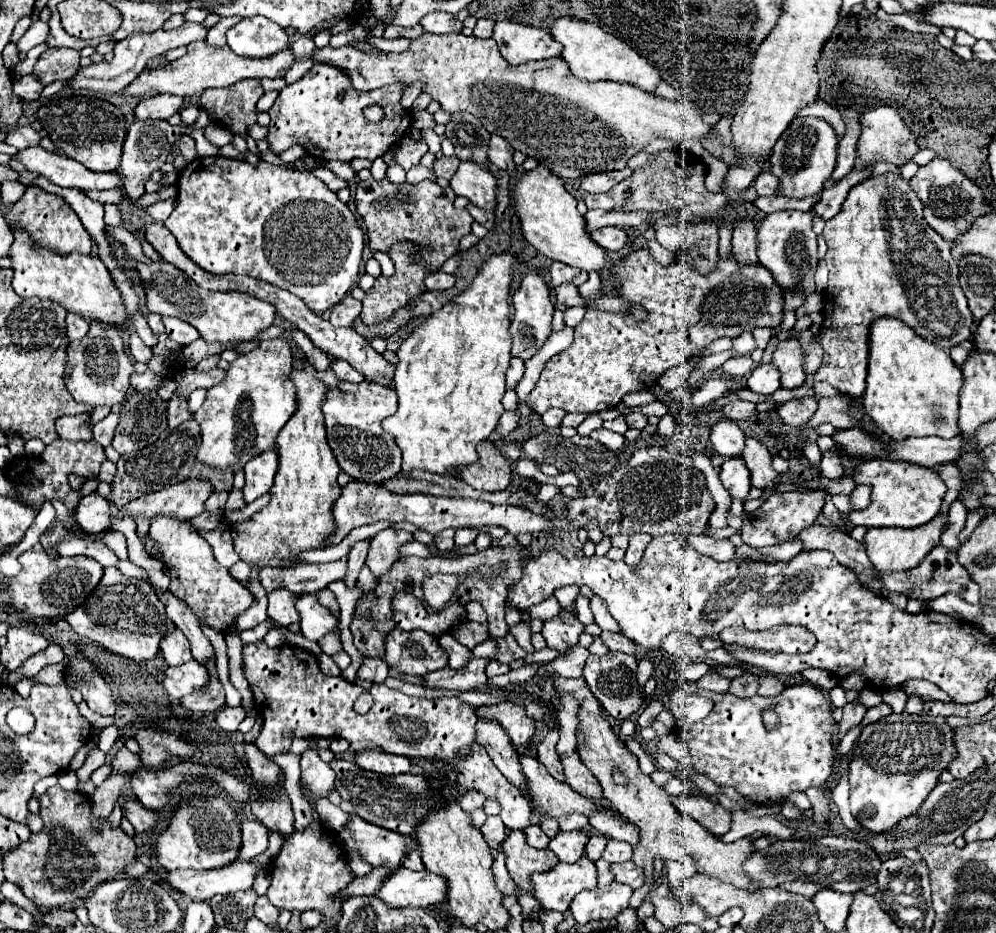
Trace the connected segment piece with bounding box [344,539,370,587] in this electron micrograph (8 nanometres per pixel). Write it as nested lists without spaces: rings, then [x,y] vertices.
[[[370,539],[358,541],[358,543],[352,547],[352,551],[350,551],[350,557],[348,557],[350,567],[348,567],[348,573],[346,573],[346,577],[344,577],[344,583],[346,583],[348,587],[354,587],[354,585],[356,585],[358,573],[360,573],[362,565],[364,565],[364,559],[366,559],[366,553],[368,553],[368,543],[370,543]]]

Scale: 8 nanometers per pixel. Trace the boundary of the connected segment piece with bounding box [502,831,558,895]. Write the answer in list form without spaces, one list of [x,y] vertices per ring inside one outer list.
[[[512,831],[502,845],[502,851],[506,853],[506,865],[512,881],[528,895],[532,895],[532,873],[548,871],[558,863],[558,857],[550,849],[530,847],[522,831]]]

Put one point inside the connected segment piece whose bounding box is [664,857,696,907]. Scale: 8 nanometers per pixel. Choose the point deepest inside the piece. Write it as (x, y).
(677, 872)

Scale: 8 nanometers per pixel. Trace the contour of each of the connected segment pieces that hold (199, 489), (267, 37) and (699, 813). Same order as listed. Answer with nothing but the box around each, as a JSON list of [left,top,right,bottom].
[[117,479,214,521],[226,17,288,57],[674,793,730,837]]

